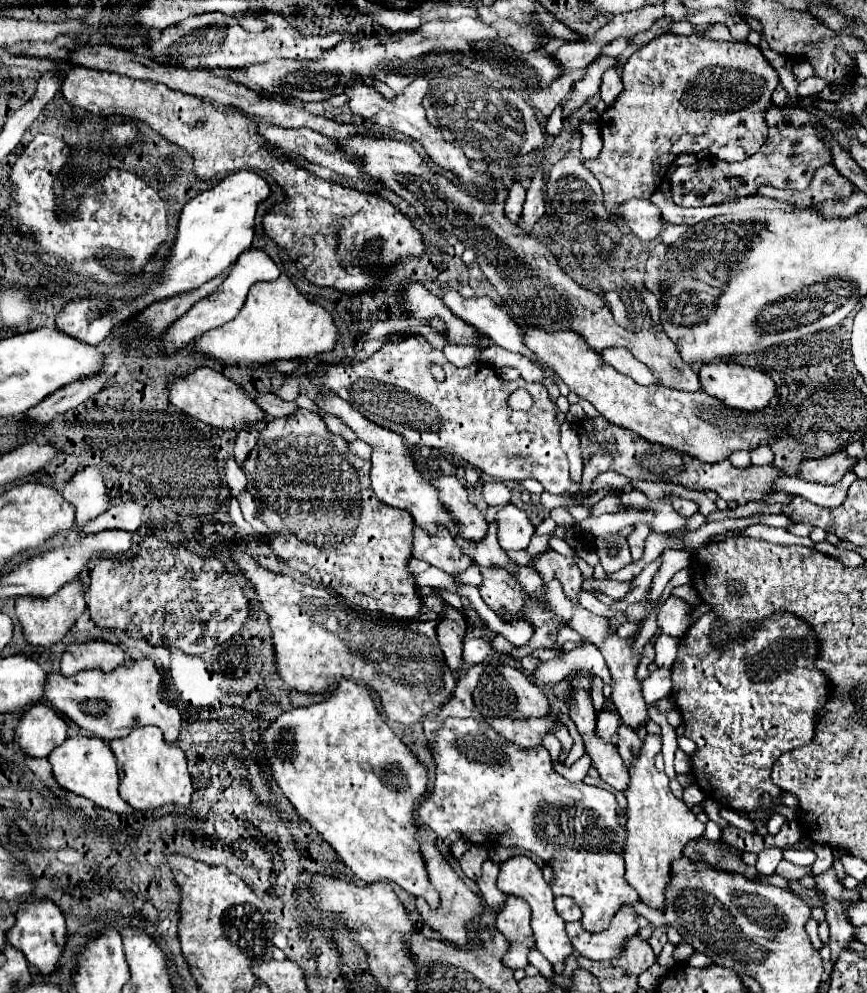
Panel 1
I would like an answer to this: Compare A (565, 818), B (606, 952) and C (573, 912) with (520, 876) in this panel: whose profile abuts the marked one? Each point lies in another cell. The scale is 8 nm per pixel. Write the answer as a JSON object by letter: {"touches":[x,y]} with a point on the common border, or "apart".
{"A":{"touches":[551,891]},"B":{"touches":[568,938]},"C":{"touches":[557,912]}}

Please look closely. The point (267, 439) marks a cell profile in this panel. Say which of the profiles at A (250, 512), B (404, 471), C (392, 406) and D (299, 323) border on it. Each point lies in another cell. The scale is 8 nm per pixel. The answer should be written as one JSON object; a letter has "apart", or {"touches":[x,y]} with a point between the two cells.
{"A":{"touches":[257,511]},"B":{"touches":[381,500]},"C":"apart","D":"apart"}

